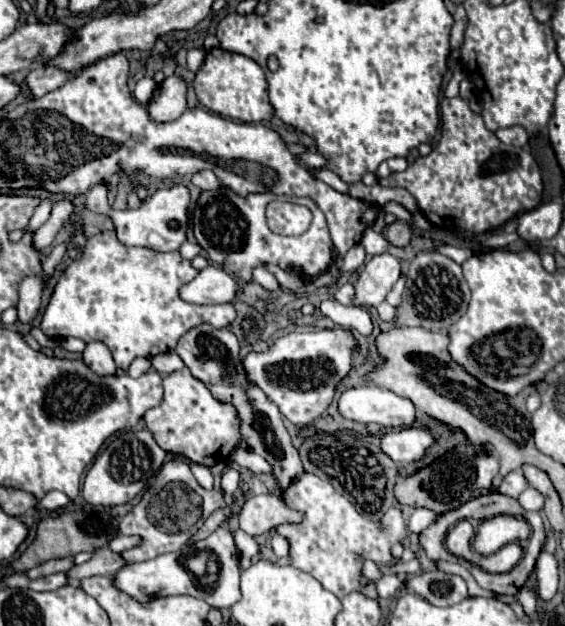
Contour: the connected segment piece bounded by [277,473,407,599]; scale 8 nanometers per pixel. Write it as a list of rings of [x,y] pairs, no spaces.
[[[305,473],[291,491],[283,495],[285,503],[289,507],[295,507],[305,513],[305,521],[299,525],[283,525],[277,527],[277,533],[291,539],[291,565],[299,567],[307,573],[311,573],[323,587],[333,591],[339,599],[349,595],[351,591],[363,591],[365,595],[371,595],[377,599],[377,591],[373,585],[361,587],[361,565],[365,559],[373,559],[375,563],[391,563],[391,545],[401,541],[407,535],[407,525],[401,515],[399,507],[391,507],[387,515],[383,515],[381,523],[387,527],[387,531],[379,531],[379,523],[371,523],[363,519],[357,509],[349,503],[347,497],[339,495],[331,483],[319,479],[317,475]]]

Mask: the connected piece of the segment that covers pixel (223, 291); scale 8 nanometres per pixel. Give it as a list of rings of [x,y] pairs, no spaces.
[[[207,265],[197,273],[197,277],[179,289],[179,297],[195,305],[217,305],[229,303],[235,297],[237,283],[231,275],[215,265]]]

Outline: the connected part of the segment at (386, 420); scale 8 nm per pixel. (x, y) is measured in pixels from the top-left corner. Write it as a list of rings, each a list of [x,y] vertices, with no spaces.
[[[375,385],[343,391],[337,401],[337,411],[345,419],[363,425],[377,423],[381,427],[409,427],[415,421],[415,405],[409,399]]]

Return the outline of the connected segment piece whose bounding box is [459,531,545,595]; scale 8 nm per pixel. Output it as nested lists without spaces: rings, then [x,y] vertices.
[[[533,531],[533,543],[529,545],[529,551],[525,551],[521,561],[509,573],[493,575],[493,573],[483,571],[481,567],[467,563],[465,559],[459,559],[459,565],[465,565],[469,569],[469,573],[475,577],[479,587],[489,589],[493,593],[501,593],[501,595],[515,595],[523,587],[523,583],[527,581],[527,577],[535,565],[535,559],[543,547],[543,539],[545,539],[545,531],[539,531],[539,533]]]

